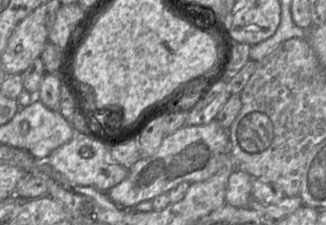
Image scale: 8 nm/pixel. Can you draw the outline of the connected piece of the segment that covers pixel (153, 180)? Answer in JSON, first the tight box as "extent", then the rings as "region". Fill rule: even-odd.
{"extent":[107,120,229,209],"region":[[[213,120],[206,125],[184,126],[163,138],[157,152],[141,158],[129,169],[127,177],[112,187],[107,195],[119,207],[133,209],[140,202],[167,193],[182,182],[202,182],[220,167],[220,156],[229,153],[228,131]]]}

